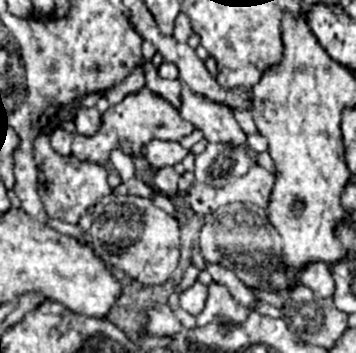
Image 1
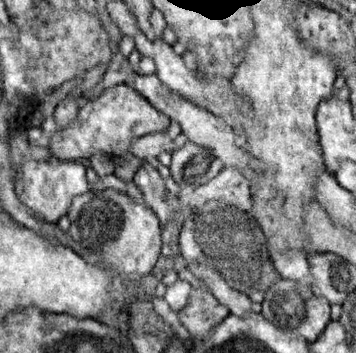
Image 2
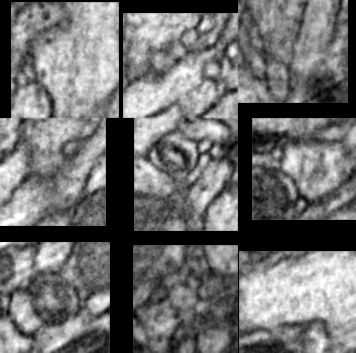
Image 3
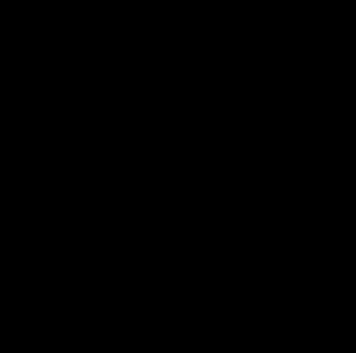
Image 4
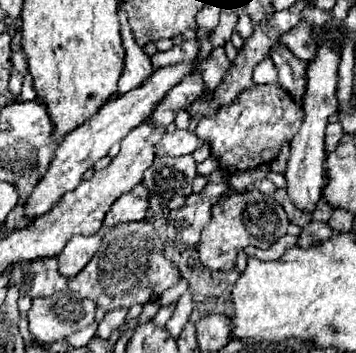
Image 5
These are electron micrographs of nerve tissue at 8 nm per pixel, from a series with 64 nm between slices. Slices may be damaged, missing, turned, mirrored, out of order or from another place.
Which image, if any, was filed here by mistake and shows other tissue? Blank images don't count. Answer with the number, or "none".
none

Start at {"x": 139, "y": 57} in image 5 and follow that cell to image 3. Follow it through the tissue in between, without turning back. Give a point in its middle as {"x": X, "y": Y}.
{"x": 160, "y": 62}

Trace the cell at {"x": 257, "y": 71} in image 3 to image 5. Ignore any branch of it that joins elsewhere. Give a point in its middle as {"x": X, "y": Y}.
{"x": 265, "y": 73}

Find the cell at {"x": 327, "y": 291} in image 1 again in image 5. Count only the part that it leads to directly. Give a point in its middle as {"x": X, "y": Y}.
{"x": 77, "y": 251}

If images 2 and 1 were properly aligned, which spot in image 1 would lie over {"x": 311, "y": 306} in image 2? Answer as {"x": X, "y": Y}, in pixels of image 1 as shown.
{"x": 330, "y": 313}

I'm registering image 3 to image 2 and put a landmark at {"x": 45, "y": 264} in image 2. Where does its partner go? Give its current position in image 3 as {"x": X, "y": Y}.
{"x": 306, "y": 276}

